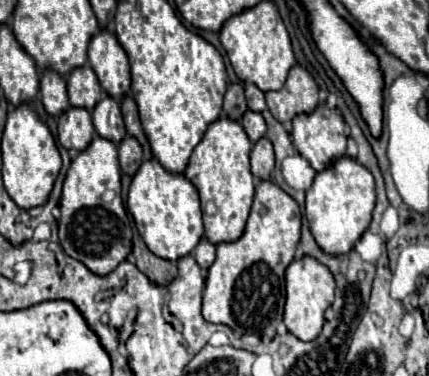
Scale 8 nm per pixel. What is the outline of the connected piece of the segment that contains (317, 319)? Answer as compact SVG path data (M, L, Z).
M311 256L293 260L287 268L285 278L287 278L287 284L285 284L287 302L285 302L285 316L283 316L285 326L299 340L311 342L321 334L321 328L325 322L325 310L333 304L335 280L331 278L331 272Z

